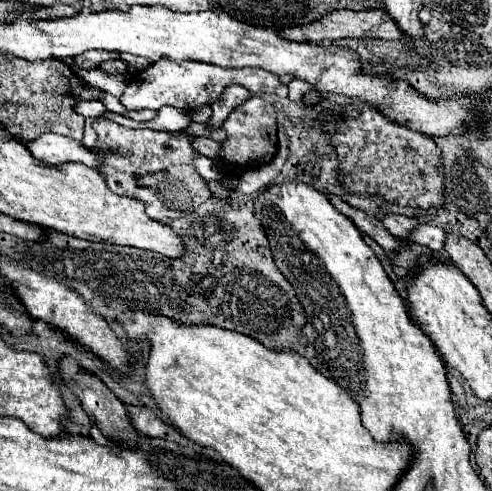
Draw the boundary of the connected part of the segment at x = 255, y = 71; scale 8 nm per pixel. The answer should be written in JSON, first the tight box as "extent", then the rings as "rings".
{"extent":[119,60,287,110],"rings":[[[159,60],[151,64],[147,70],[137,72],[119,100],[127,110],[143,110],[143,108],[159,110],[161,106],[173,106],[179,110],[195,110],[199,106],[213,104],[221,96],[221,90],[233,84],[239,84],[257,96],[263,96],[263,94],[287,96],[287,86],[283,86],[277,76],[261,68],[221,68],[221,66],[201,64],[201,62],[175,64],[171,60]]]}

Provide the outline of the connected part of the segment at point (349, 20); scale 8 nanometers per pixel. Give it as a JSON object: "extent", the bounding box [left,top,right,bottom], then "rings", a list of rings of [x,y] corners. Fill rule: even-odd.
{"extent":[281,10,405,42],"rings":[[[335,10],[327,14],[323,20],[313,22],[309,26],[297,26],[289,30],[281,30],[281,34],[295,42],[321,42],[321,40],[339,40],[339,38],[383,38],[383,40],[397,40],[403,38],[405,32],[389,18],[389,12],[379,10],[365,10],[365,12],[349,12],[349,10]]]}

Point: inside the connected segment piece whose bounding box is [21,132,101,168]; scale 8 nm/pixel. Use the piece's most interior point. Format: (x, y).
(52, 149)

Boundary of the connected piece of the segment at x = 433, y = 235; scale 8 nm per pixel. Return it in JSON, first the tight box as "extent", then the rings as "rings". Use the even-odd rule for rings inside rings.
{"extent":[407,224,447,252],"rings":[[[419,224],[413,230],[413,234],[409,236],[407,242],[417,242],[417,244],[423,244],[423,246],[427,246],[431,250],[443,252],[445,238],[447,238],[447,232],[443,228],[437,228],[437,226],[431,226],[431,224]]]}

